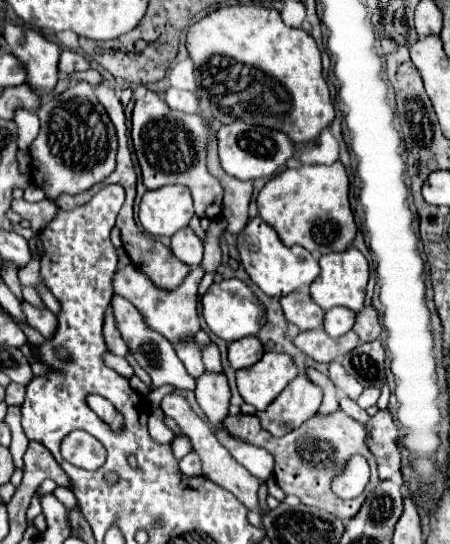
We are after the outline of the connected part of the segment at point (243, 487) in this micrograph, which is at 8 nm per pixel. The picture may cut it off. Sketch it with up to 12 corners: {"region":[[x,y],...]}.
{"region":[[180,394],[162,398],[202,458],[204,476],[258,506],[260,480],[240,466]]}

